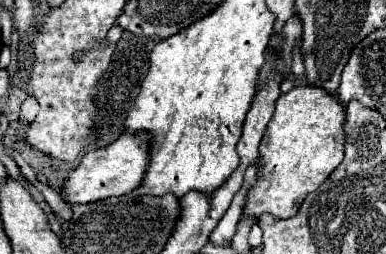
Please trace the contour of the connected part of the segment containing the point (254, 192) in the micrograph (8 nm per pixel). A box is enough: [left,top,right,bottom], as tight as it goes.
[244,85,344,219]

